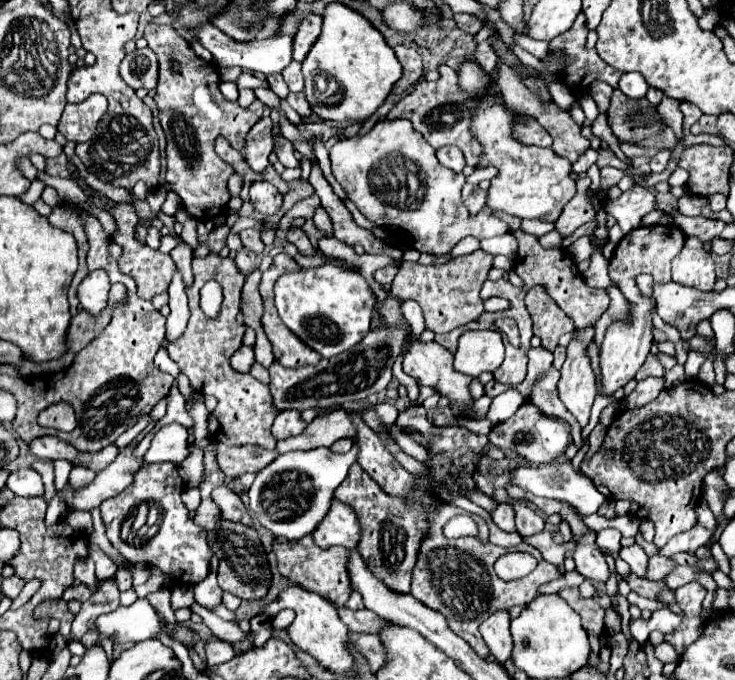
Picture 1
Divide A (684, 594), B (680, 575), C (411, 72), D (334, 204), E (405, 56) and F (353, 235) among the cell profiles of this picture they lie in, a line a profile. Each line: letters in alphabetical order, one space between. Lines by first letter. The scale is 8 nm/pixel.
A
B
C E
D F

